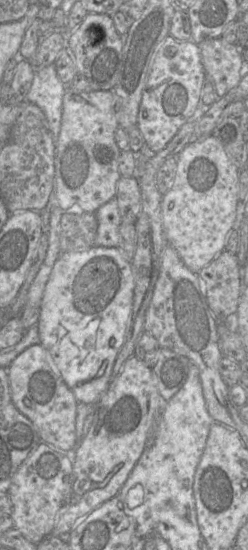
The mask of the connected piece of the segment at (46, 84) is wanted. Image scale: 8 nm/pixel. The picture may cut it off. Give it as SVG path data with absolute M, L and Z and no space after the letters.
M50 64L41 69L35 69L35 75L31 88L27 94L26 101L38 106L45 114L54 141L54 155L55 147L59 137L61 129L61 118L63 112L63 97L65 93L66 85L64 85L56 72L55 64Z

